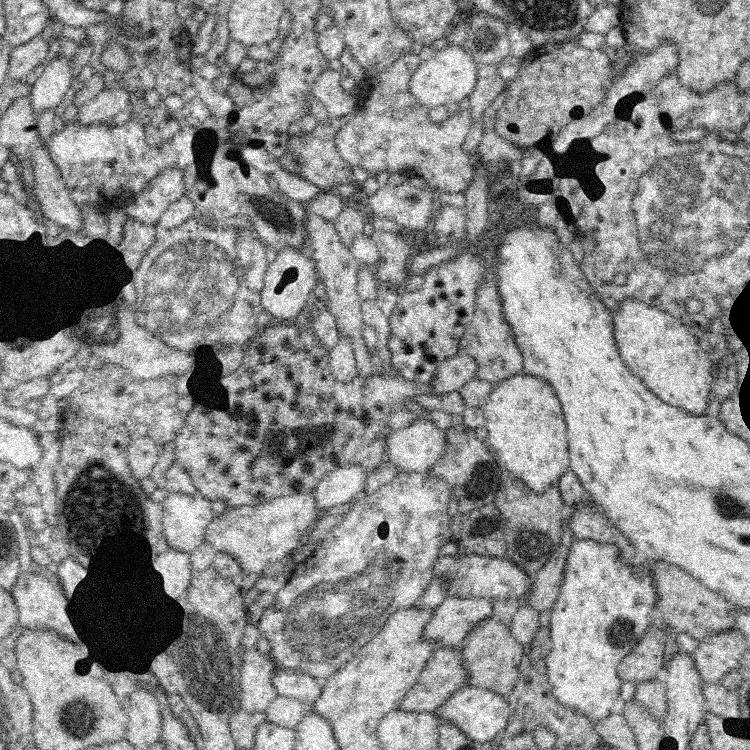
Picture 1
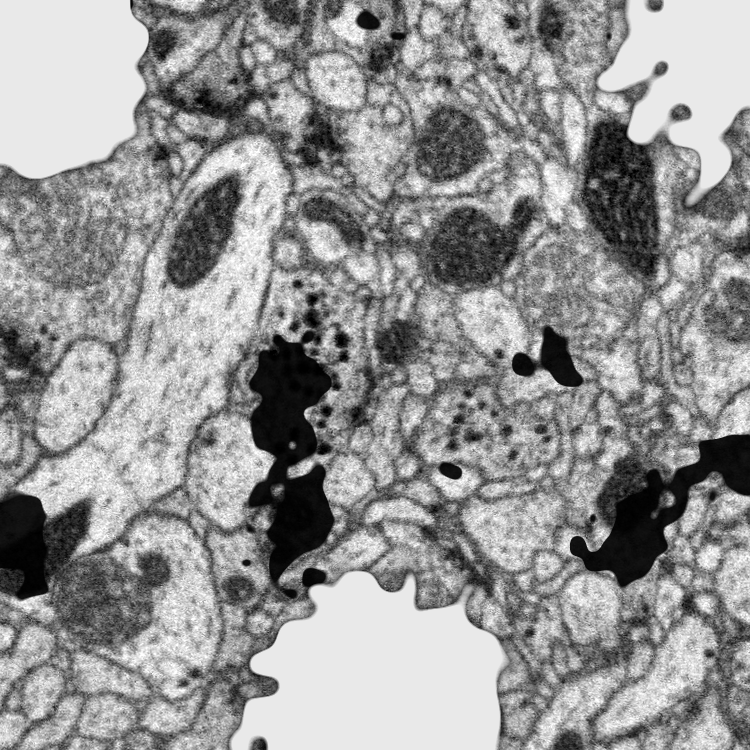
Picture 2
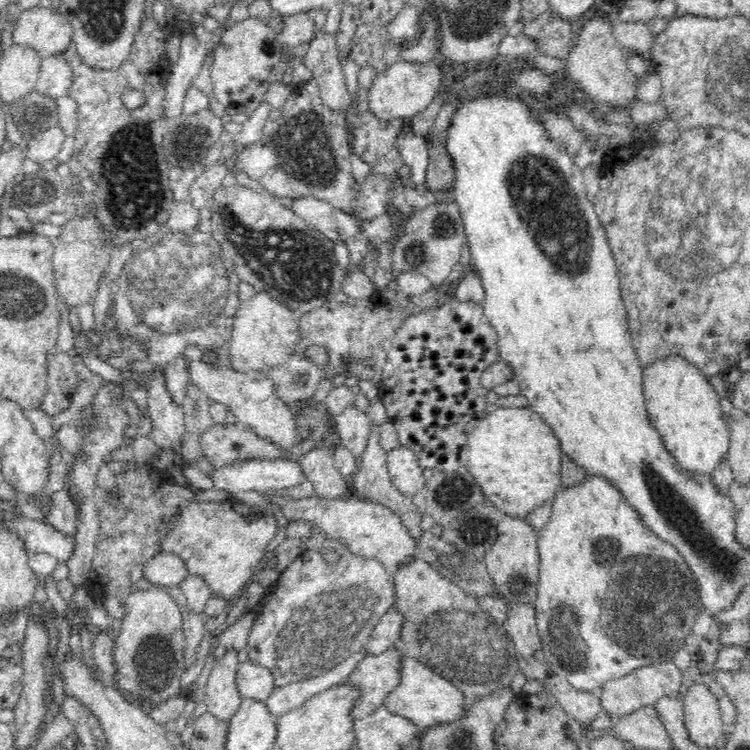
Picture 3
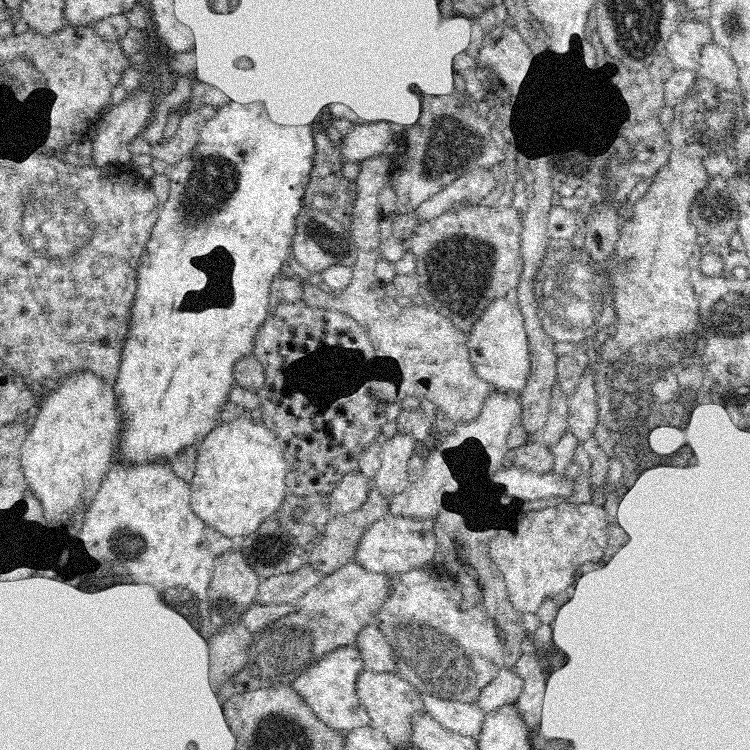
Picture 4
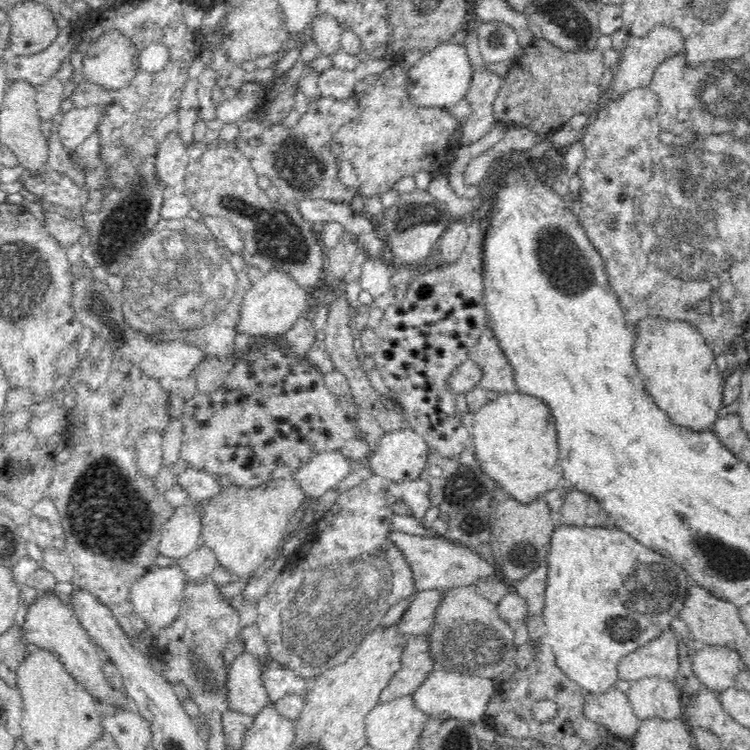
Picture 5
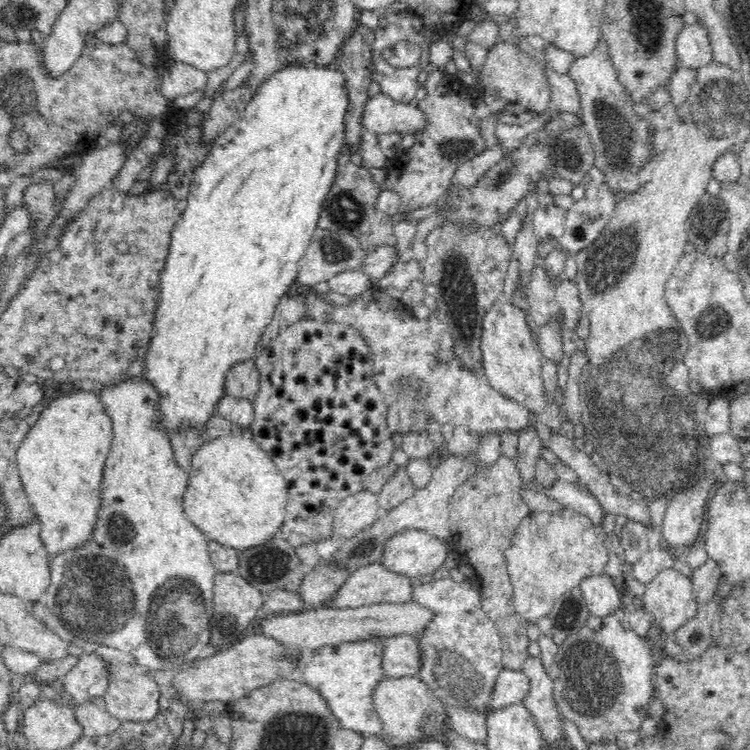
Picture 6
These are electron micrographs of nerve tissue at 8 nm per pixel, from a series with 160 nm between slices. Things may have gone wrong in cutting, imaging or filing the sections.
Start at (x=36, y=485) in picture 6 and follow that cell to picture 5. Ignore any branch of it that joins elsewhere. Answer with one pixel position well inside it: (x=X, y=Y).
(x=681, y=374)

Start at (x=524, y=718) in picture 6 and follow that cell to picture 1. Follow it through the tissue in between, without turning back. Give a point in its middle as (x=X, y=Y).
(x=273, y=744)

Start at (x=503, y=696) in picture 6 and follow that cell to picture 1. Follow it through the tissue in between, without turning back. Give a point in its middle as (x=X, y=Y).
(x=306, y=688)

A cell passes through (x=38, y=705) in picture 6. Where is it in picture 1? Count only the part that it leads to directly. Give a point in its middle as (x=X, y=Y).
(x=717, y=653)

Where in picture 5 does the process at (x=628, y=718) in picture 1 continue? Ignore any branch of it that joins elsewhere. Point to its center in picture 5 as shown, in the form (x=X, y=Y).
(x=662, y=745)

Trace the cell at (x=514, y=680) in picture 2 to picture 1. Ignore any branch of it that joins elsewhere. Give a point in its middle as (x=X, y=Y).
(x=257, y=686)

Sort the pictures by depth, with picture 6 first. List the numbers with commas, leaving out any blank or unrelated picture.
6, 4, 3, 2, 5, 1

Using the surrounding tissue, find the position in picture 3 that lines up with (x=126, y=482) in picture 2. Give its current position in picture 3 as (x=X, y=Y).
(x=625, y=471)

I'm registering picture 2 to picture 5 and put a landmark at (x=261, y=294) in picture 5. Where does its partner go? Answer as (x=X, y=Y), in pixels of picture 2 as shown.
(x=496, y=296)

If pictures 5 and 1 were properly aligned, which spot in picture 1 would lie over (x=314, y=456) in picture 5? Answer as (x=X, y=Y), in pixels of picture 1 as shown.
(x=318, y=473)

